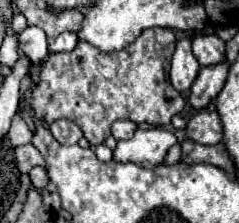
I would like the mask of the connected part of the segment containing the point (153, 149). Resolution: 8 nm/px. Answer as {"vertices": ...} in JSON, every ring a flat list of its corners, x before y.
{"vertices":[[149,128,137,130,133,138,119,140,113,152,117,162,133,162,143,168,155,168,165,162,167,150,177,142,175,134,163,128]]}

